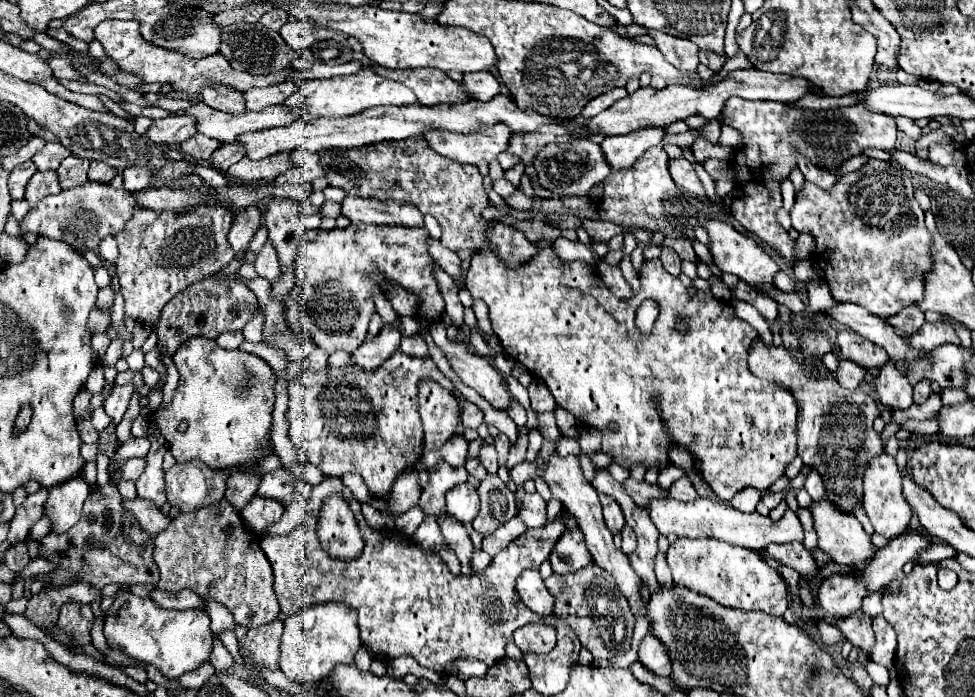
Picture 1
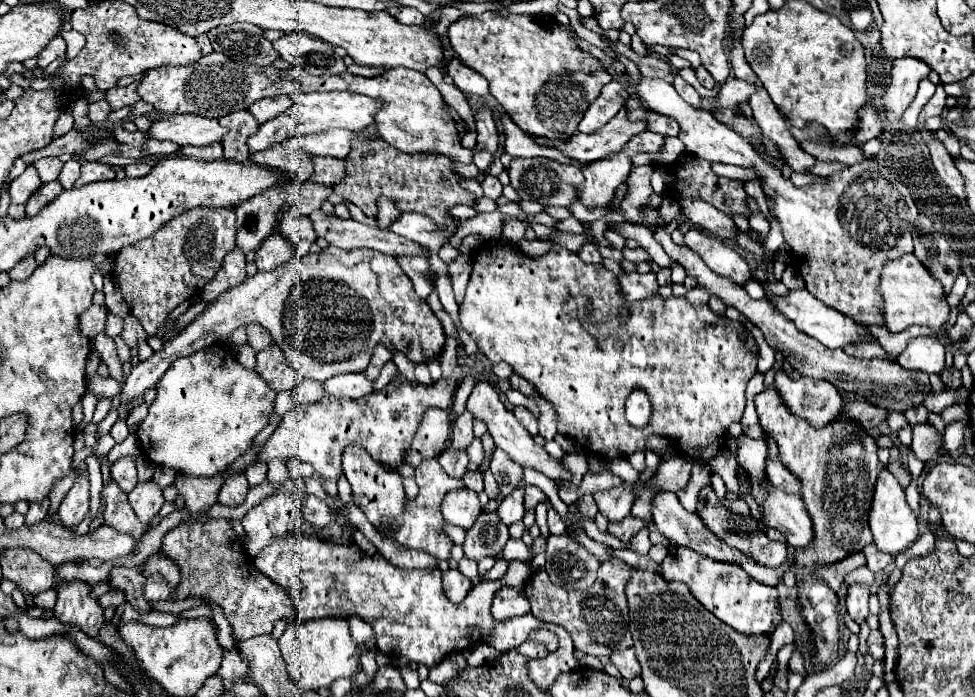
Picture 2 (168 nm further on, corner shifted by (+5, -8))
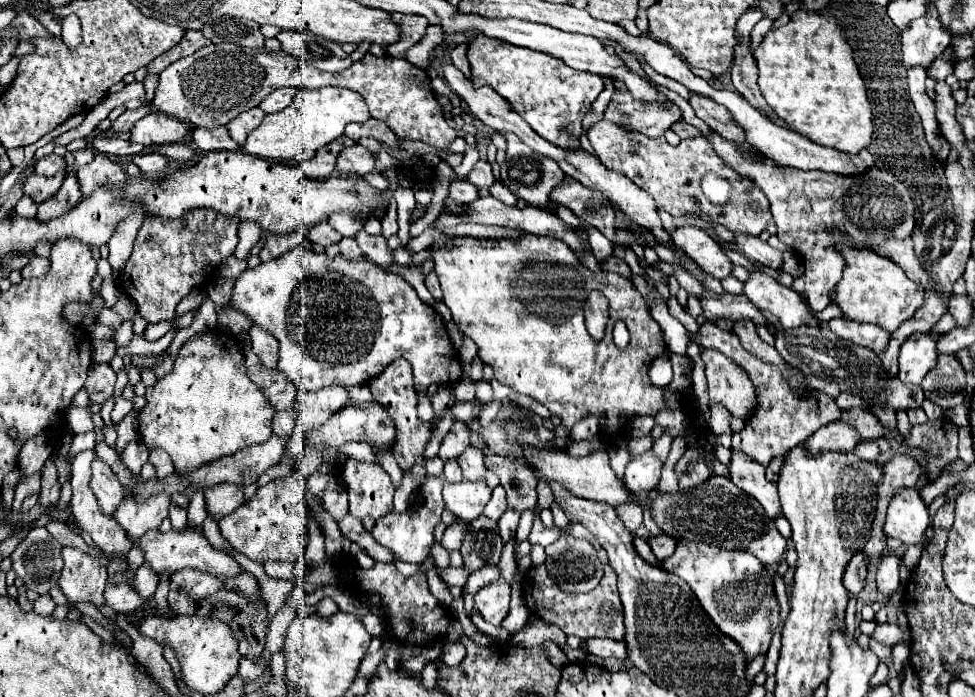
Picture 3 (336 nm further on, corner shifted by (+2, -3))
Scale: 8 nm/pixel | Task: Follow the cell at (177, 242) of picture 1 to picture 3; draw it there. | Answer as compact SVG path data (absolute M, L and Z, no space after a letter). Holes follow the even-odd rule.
M210 209L186 211L182 219L146 217L134 241L134 251L118 277L120 289L136 301L138 313L148 323L172 321L176 305L236 251L238 225L240 219L230 219Z

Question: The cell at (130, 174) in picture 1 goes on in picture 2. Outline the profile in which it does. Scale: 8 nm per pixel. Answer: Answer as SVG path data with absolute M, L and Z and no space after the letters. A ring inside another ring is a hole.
M147 164L125 166L125 178L141 178L141 176L147 176L149 172L151 172L151 166L147 166Z

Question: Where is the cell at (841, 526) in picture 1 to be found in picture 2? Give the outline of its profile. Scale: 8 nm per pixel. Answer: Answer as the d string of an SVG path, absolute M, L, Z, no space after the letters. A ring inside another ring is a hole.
M767 486L767 488L769 488L769 498L763 504L763 510L765 510L763 522L767 526L779 530L787 538L789 546L793 546L793 548L807 548L813 542L813 520L811 520L809 510L805 508L803 500L799 496L785 494L779 488L773 488L773 486Z

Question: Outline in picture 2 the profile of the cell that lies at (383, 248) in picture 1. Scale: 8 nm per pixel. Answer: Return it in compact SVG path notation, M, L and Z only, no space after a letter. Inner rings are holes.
M329 246L323 252L309 252L301 258L291 258L287 264L281 264L271 272L257 272L239 286L223 292L217 300L209 304L209 308L197 320L193 320L183 332L179 332L175 340L165 342L161 352L155 352L149 360L141 362L131 370L119 394L121 404L131 404L135 398L143 396L147 388L157 386L159 378L165 374L165 370L173 360L189 356L215 342L225 342L235 328L247 322L261 324L273 336L277 346L285 352L287 362L303 378L313 378L319 382L325 382L331 376L337 376L339 372L365 370L373 354L373 348L379 342L385 344L389 350L397 348L413 362L425 362L427 358L439 354L445 342L439 318L433 314L429 304L415 294L409 276L401 270L395 256L371 248L341 250L337 246Z

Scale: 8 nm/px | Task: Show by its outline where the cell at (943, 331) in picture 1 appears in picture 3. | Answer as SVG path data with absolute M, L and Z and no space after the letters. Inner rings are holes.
M914 335L914 339L908 339L900 349L898 377L904 383L920 385L936 361L936 339L932 335Z

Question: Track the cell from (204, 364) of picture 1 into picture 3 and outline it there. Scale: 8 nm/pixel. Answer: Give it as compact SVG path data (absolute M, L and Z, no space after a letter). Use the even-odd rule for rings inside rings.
M206 331L192 335L180 349L172 373L148 387L144 397L146 407L138 415L138 433L142 437L142 443L148 449L164 449L172 457L174 469L178 473L186 473L220 457L234 455L236 451L264 443L272 437L274 409L270 407L270 403L266 403L262 391L258 391L258 387L254 387L254 383L246 375L242 345L228 331Z

